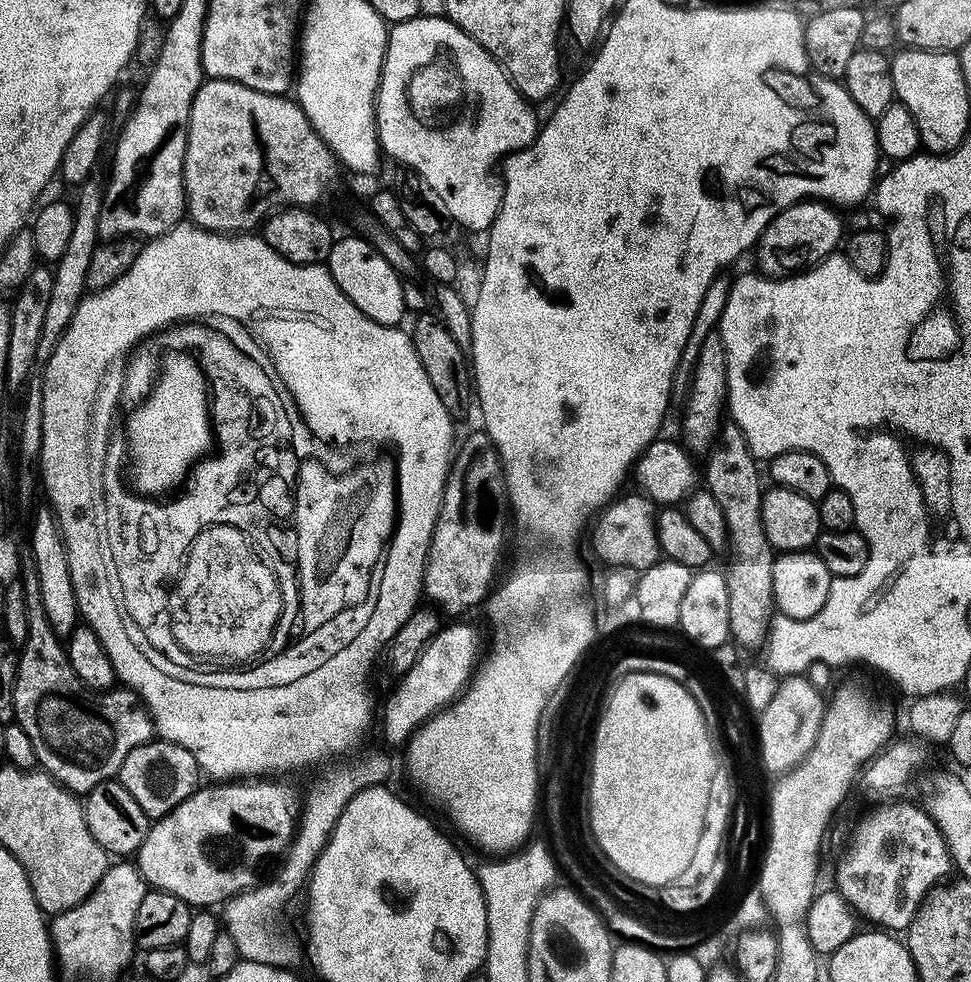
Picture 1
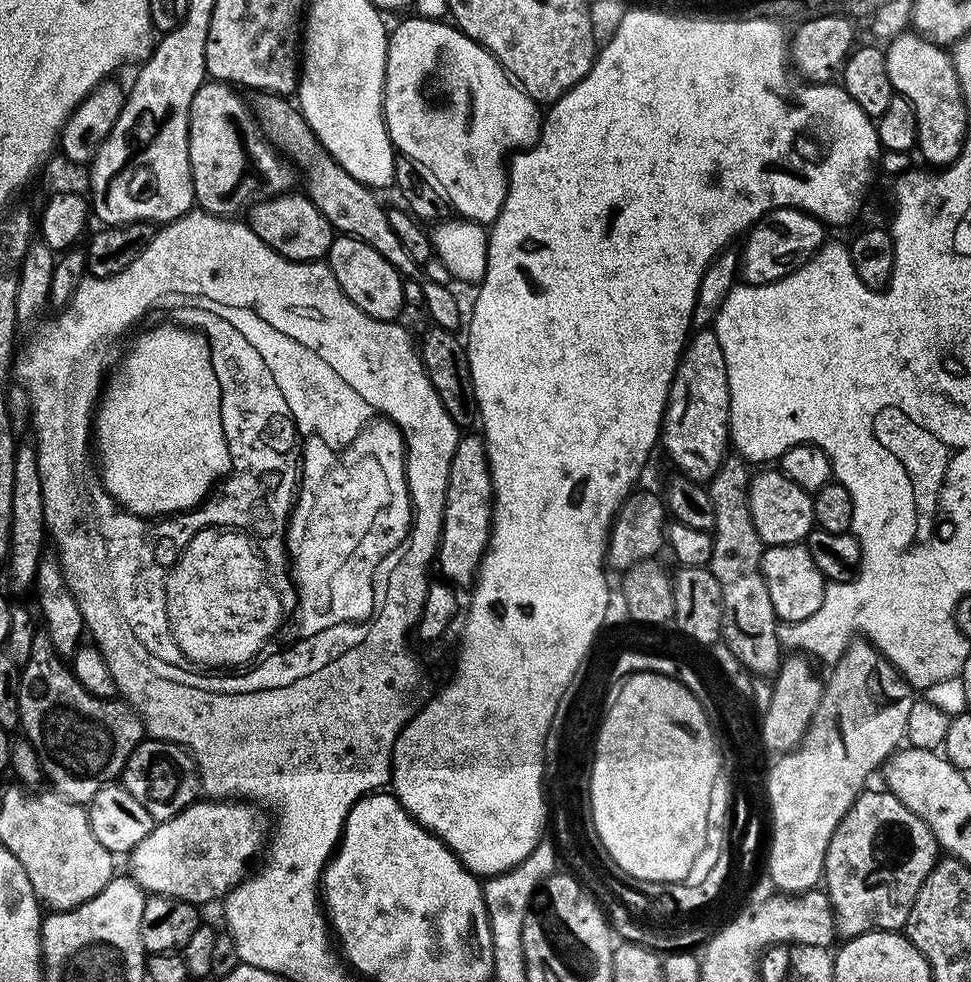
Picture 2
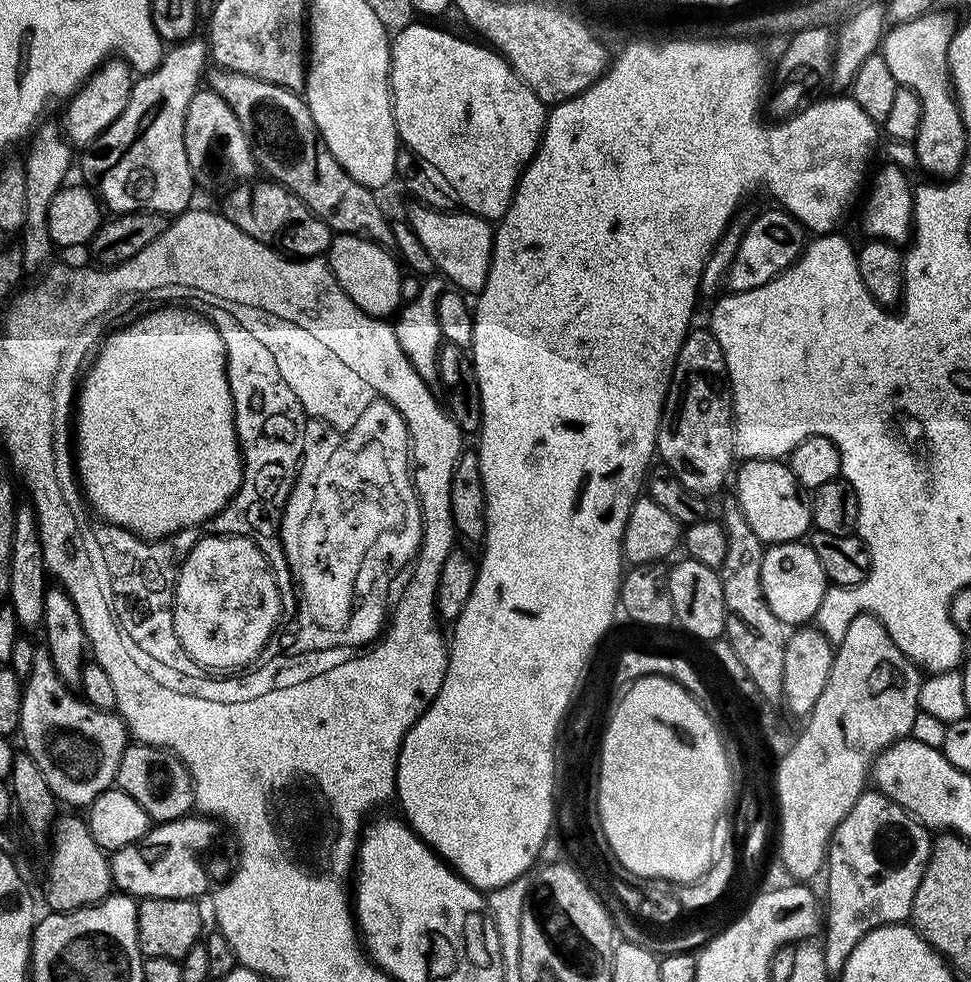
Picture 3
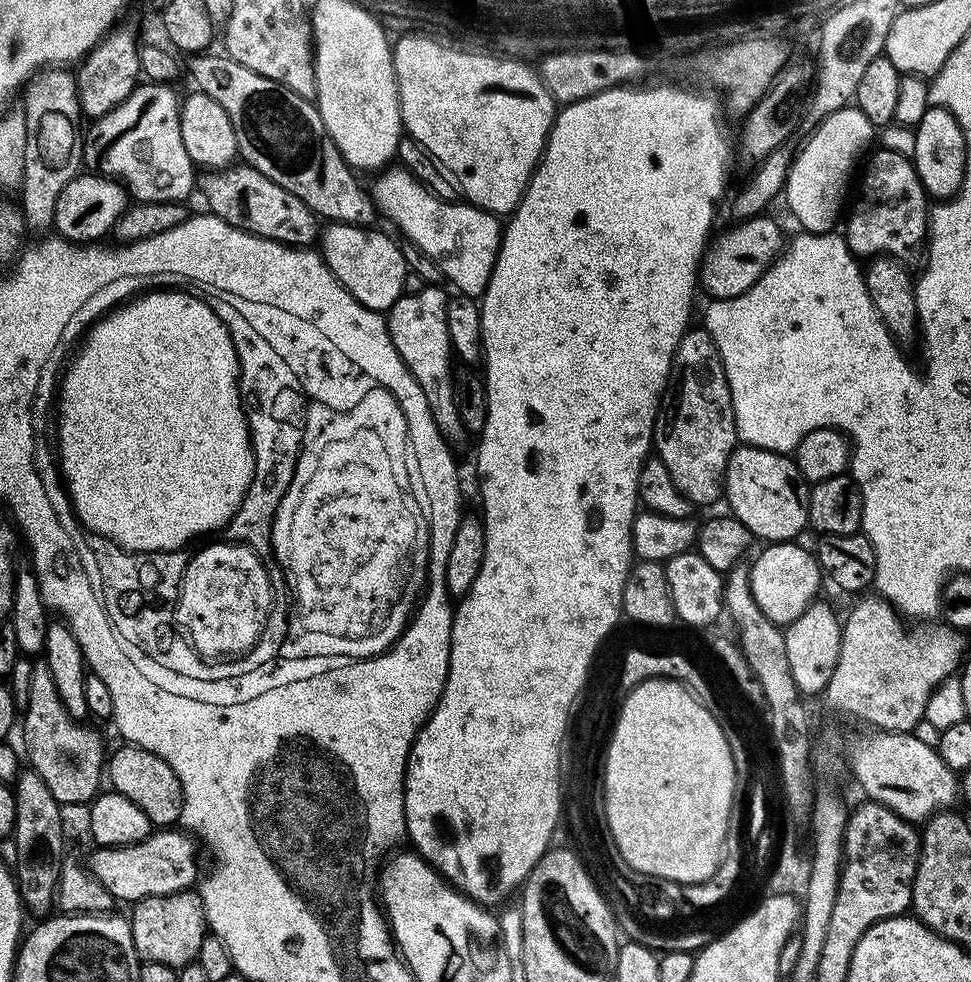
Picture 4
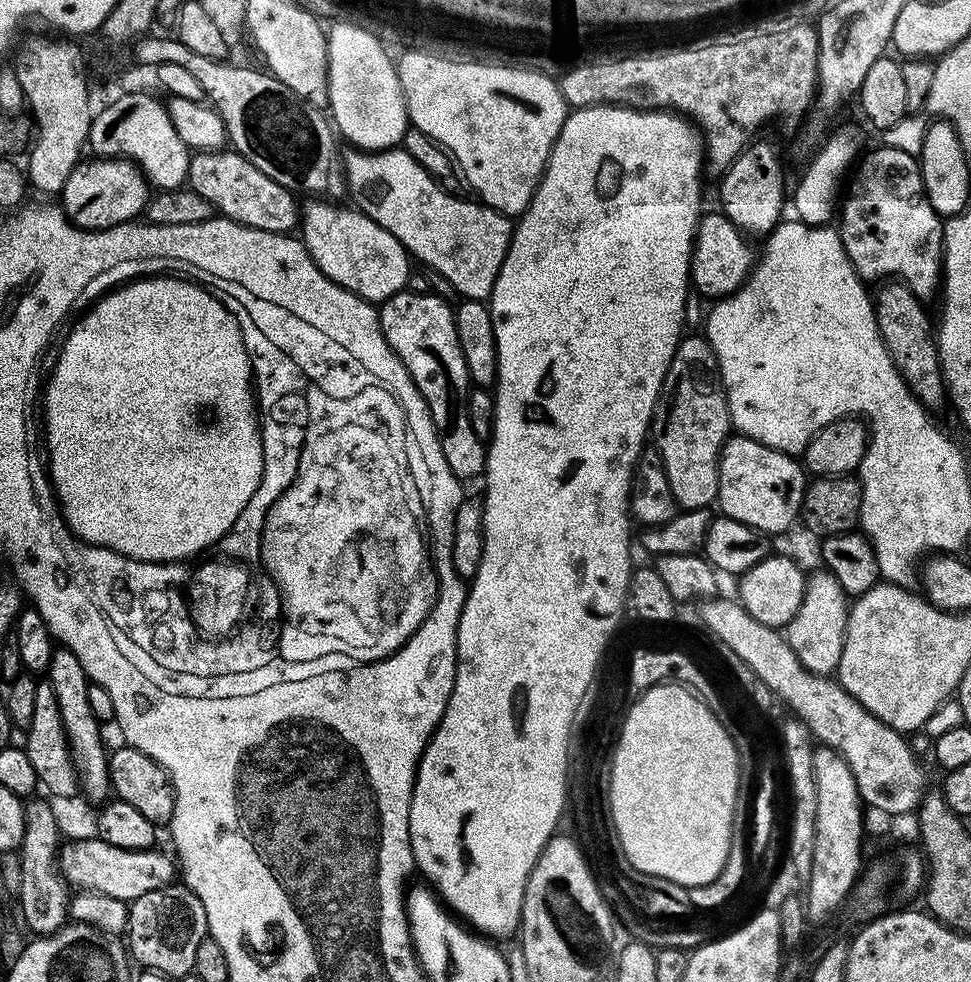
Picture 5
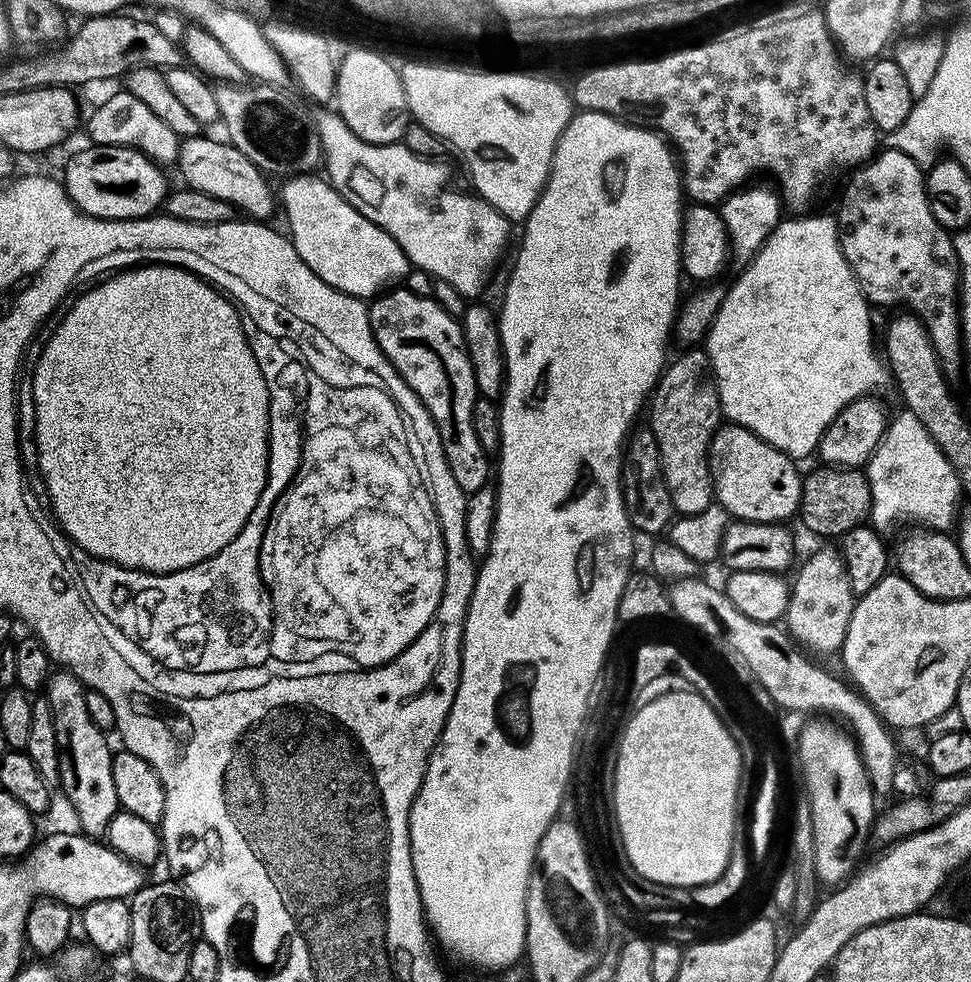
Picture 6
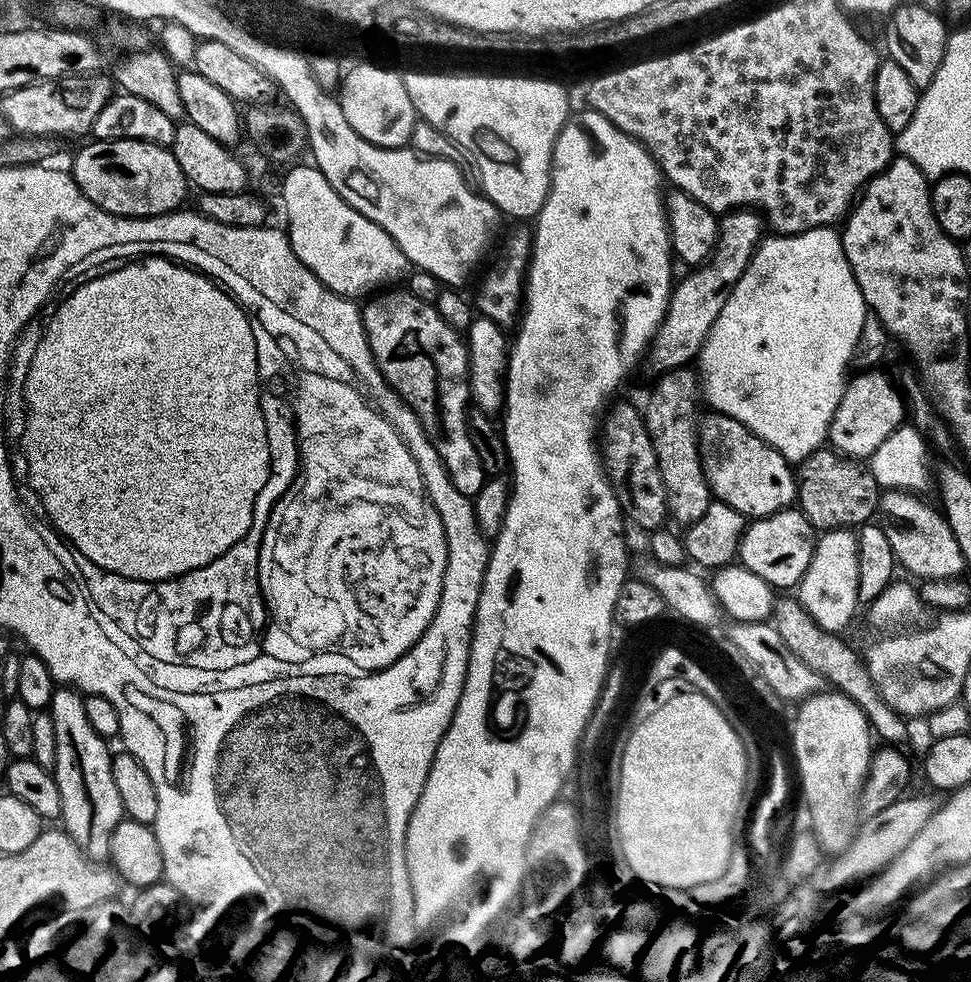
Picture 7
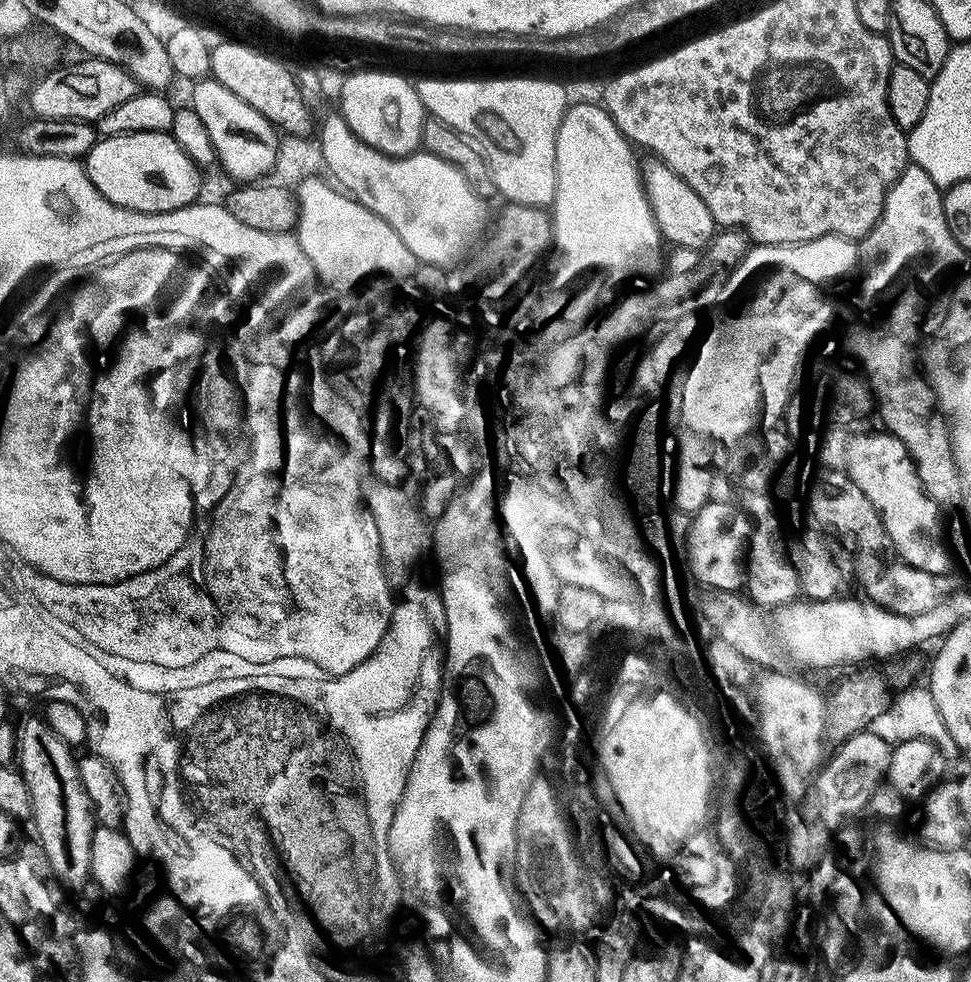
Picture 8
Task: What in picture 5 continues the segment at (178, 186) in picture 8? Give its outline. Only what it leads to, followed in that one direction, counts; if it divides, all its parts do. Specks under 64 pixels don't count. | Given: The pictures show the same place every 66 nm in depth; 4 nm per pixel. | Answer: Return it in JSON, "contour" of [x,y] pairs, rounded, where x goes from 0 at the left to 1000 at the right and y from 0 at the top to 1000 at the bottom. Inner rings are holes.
{"contour":[[[94,161],[78,168],[78,172],[68,181],[64,197],[64,211],[71,226],[91,236],[100,236],[106,232],[116,232],[123,228],[139,225],[148,215],[154,203],[154,188],[151,179],[136,166],[127,161]]]}

